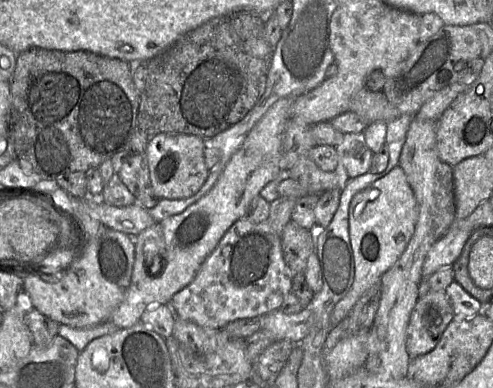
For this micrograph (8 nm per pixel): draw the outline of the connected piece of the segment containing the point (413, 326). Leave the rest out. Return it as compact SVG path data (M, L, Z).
M445 290L429 291L419 298L407 329L407 350L411 358L433 350L455 316Z

